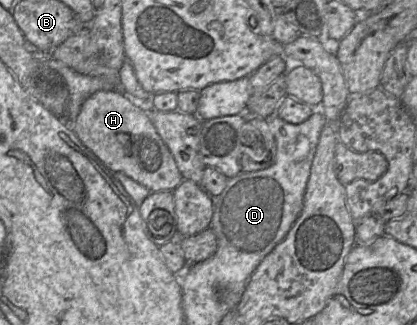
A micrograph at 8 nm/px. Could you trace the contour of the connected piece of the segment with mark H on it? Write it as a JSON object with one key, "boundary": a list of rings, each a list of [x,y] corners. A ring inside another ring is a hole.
{"boundary":[[[101,90],[89,96],[81,105],[73,122],[73,131],[81,143],[108,169],[120,172],[151,192],[173,191],[183,180],[173,155],[158,134],[149,112],[141,109],[129,96],[119,90]]]}

